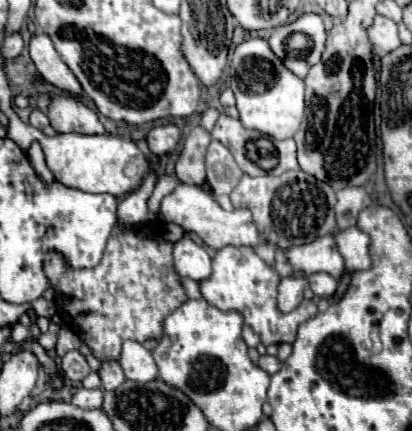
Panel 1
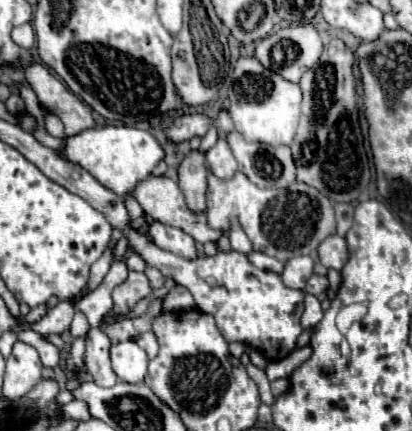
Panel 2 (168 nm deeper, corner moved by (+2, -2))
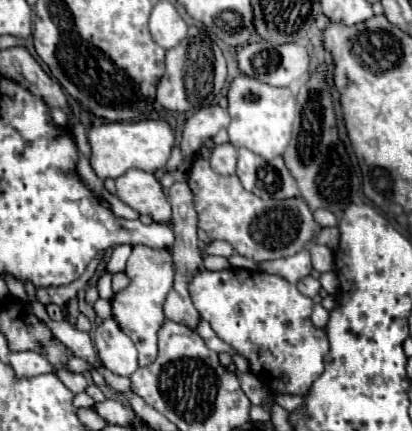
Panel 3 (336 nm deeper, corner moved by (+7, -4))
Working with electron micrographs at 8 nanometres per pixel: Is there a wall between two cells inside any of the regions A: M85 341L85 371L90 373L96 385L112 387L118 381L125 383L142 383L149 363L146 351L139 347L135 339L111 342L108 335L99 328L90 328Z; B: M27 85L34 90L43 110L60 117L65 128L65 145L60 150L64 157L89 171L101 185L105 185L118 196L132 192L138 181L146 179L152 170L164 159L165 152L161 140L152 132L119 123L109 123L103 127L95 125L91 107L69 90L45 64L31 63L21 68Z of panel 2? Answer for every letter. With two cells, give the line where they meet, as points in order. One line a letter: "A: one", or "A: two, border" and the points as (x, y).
A: two, border (111, 342), (108, 349), (109, 361), (111, 369), (119, 380)
B: two, border (96, 125), (80, 131), (65, 137)

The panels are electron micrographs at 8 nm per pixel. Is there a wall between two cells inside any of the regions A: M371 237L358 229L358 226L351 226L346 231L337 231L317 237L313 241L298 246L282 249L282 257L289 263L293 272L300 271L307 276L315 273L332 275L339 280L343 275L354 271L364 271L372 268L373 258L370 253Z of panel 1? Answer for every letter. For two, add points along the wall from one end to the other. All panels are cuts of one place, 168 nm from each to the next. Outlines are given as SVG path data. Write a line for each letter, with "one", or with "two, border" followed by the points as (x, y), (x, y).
A: two, border (335, 234), (338, 250), (348, 272)

